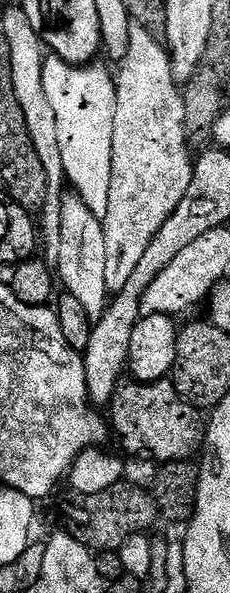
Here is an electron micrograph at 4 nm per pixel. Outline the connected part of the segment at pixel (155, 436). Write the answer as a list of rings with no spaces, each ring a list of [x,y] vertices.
[[[125,383],[119,384],[114,390],[108,404],[110,411],[110,425],[118,436],[118,445],[130,457],[139,457],[142,461],[158,461],[157,463],[182,463],[190,457],[200,445],[200,429],[194,426],[194,421],[189,417],[187,410],[181,404],[173,403],[166,398],[166,393],[154,383]]]

